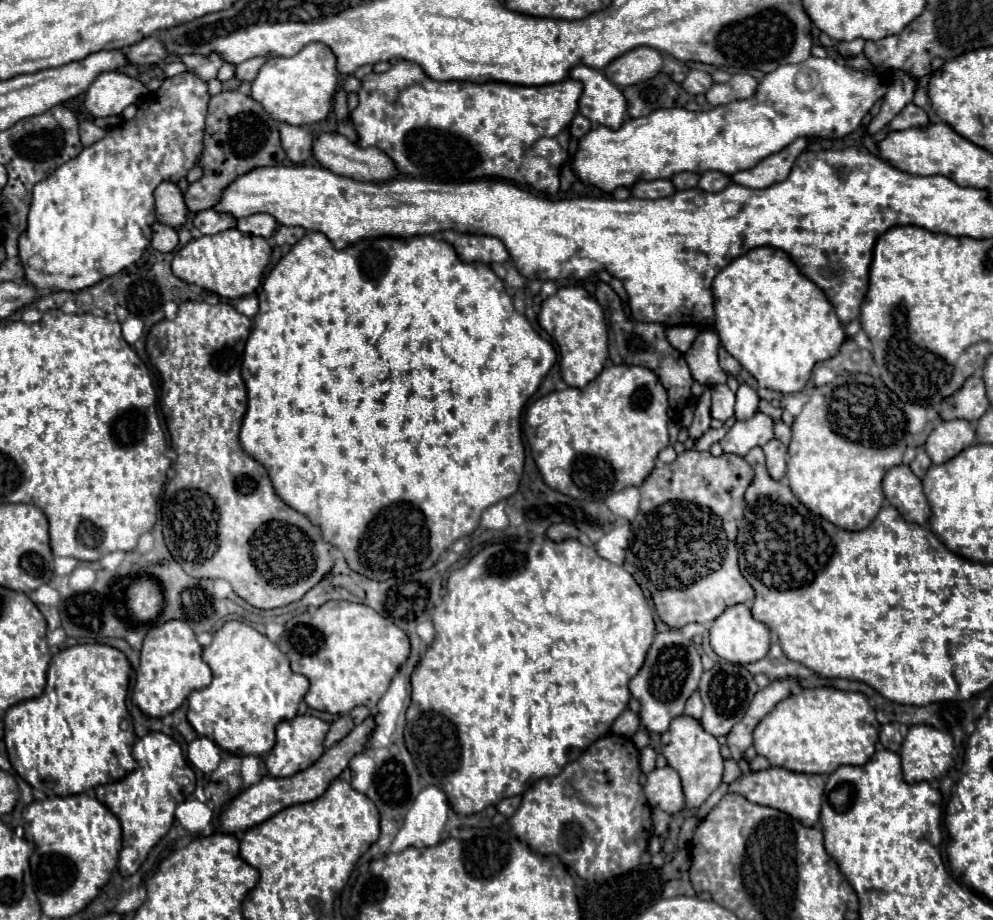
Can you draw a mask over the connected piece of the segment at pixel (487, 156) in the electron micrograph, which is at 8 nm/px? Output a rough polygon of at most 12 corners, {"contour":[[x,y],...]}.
{"contour":[[400,60],[350,120],[402,176],[556,194],[582,82]]}

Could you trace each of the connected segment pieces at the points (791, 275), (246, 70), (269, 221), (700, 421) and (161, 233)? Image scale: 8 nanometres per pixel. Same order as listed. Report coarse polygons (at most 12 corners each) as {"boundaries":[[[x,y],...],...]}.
{"boundaries":[[[776,248],[712,284],[714,330],[760,384],[800,392],[844,328]],[[252,58],[238,64],[234,78],[238,82],[252,82],[264,58]],[[252,214],[238,220],[238,230],[270,238],[276,218],[270,214]],[[710,388],[696,404],[688,436],[698,440],[710,428]],[[156,222],[152,248],[172,252],[178,246],[178,232]]]}

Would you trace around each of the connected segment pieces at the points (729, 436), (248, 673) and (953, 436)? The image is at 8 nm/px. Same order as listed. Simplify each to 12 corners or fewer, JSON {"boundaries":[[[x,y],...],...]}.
{"boundaries":[[[758,412],[720,440],[724,452],[746,456],[774,438],[772,418]],[[244,622],[204,648],[212,684],[188,722],[234,756],[260,756],[308,680]],[[968,420],[940,422],[924,450],[944,464],[972,446],[976,432]]]}

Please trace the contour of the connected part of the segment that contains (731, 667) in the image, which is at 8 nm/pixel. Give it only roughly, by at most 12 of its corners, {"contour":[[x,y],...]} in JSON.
{"contour":[[716,662],[702,674],[700,724],[726,736],[756,686],[744,666]]}

